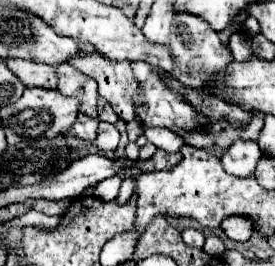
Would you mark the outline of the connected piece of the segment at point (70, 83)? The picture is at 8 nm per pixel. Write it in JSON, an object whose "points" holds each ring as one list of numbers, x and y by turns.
{"points":[[68,63,58,65,56,75,58,75,58,91,66,97,78,97,80,99,80,113,84,113,92,119,98,119,96,81,82,75,78,69,74,69]]}

